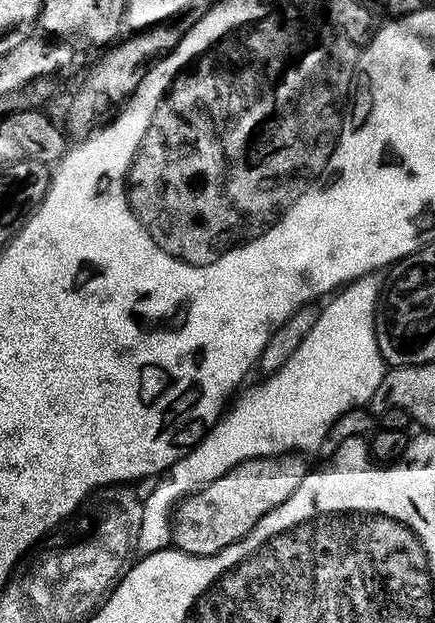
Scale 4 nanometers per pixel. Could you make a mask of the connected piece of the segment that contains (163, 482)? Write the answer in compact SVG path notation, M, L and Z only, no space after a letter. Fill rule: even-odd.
M369 275L351 281L339 290L327 302L329 305L320 309L320 317L314 323L310 335L302 339L298 351L290 355L285 365L278 372L265 376L264 382L254 386L245 397L237 396L236 406L234 401L231 408L205 433L203 441L199 441L185 457L175 461L170 468L155 478L156 486L149 491L148 497L146 493L143 498L142 527L138 527L136 540L136 553L140 557L149 557L172 545L174 510L185 497L196 493L203 485L214 483L214 479L218 479L243 461L255 457L292 455L297 451L304 451L300 449L318 448L323 443L324 436L331 431L332 424L343 413L348 413L359 405L367 406L371 402L374 391L378 391L378 383L382 383L386 372L376 342L376 303L380 299L381 284L379 276Z

